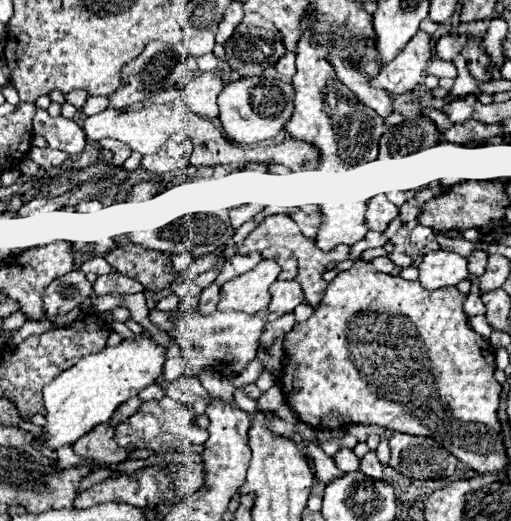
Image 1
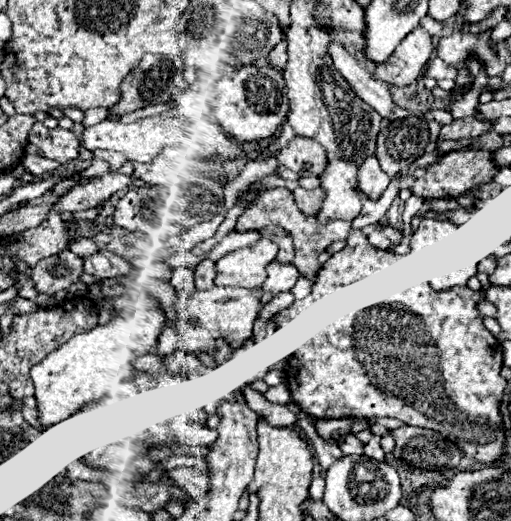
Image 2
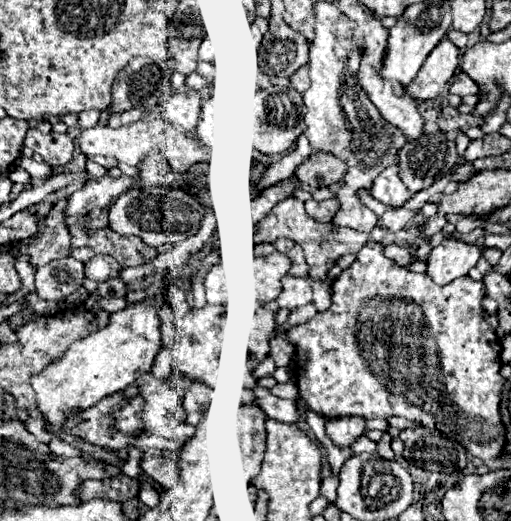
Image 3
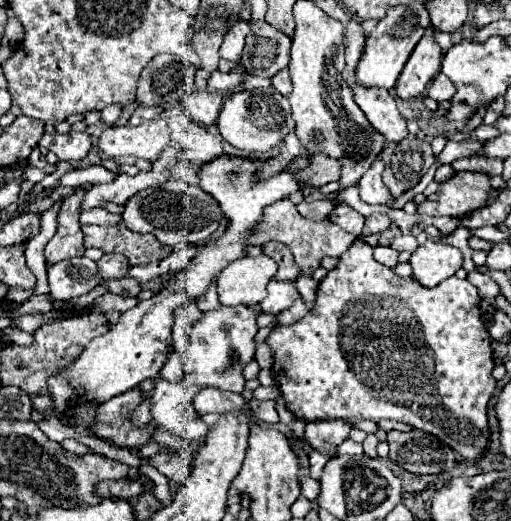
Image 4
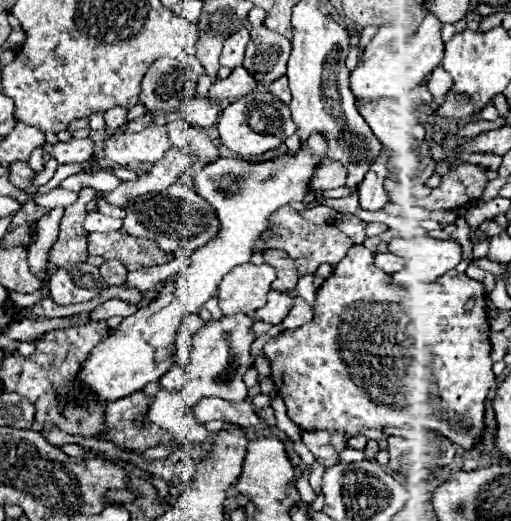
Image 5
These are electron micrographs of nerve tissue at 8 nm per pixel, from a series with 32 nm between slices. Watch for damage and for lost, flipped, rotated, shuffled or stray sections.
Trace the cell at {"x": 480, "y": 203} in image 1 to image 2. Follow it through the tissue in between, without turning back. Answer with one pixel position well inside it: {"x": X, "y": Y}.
{"x": 456, "y": 174}

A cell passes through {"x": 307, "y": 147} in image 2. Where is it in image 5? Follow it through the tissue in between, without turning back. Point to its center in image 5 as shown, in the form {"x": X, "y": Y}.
{"x": 332, "y": 174}

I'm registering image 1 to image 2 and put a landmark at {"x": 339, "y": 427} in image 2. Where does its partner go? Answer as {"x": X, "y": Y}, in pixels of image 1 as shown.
{"x": 335, "y": 440}

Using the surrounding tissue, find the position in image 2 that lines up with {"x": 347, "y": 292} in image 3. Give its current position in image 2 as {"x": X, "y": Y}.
{"x": 330, "y": 278}

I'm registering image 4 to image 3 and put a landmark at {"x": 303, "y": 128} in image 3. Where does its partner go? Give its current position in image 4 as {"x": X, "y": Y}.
{"x": 290, "y": 129}

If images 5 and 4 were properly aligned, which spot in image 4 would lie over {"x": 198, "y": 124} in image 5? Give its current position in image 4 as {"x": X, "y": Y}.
{"x": 198, "y": 118}

